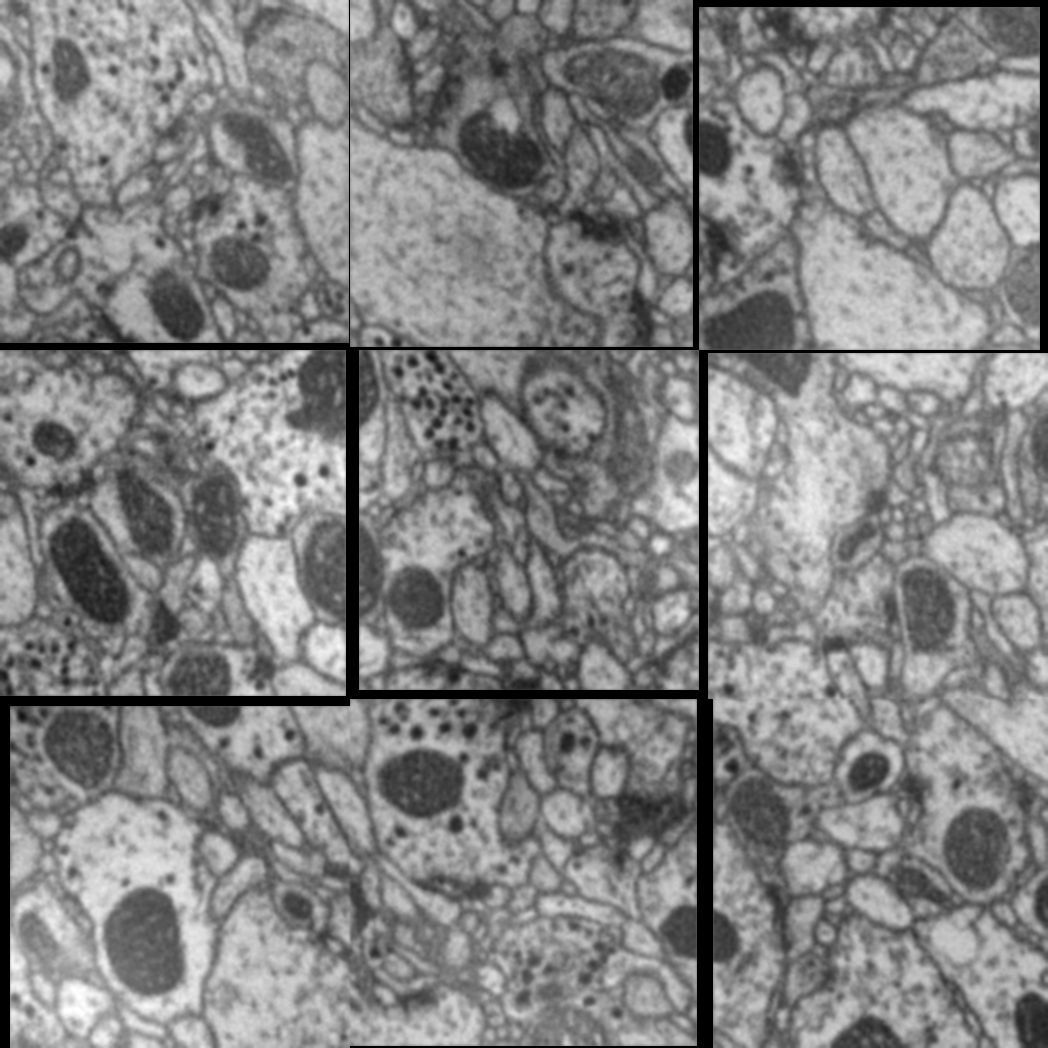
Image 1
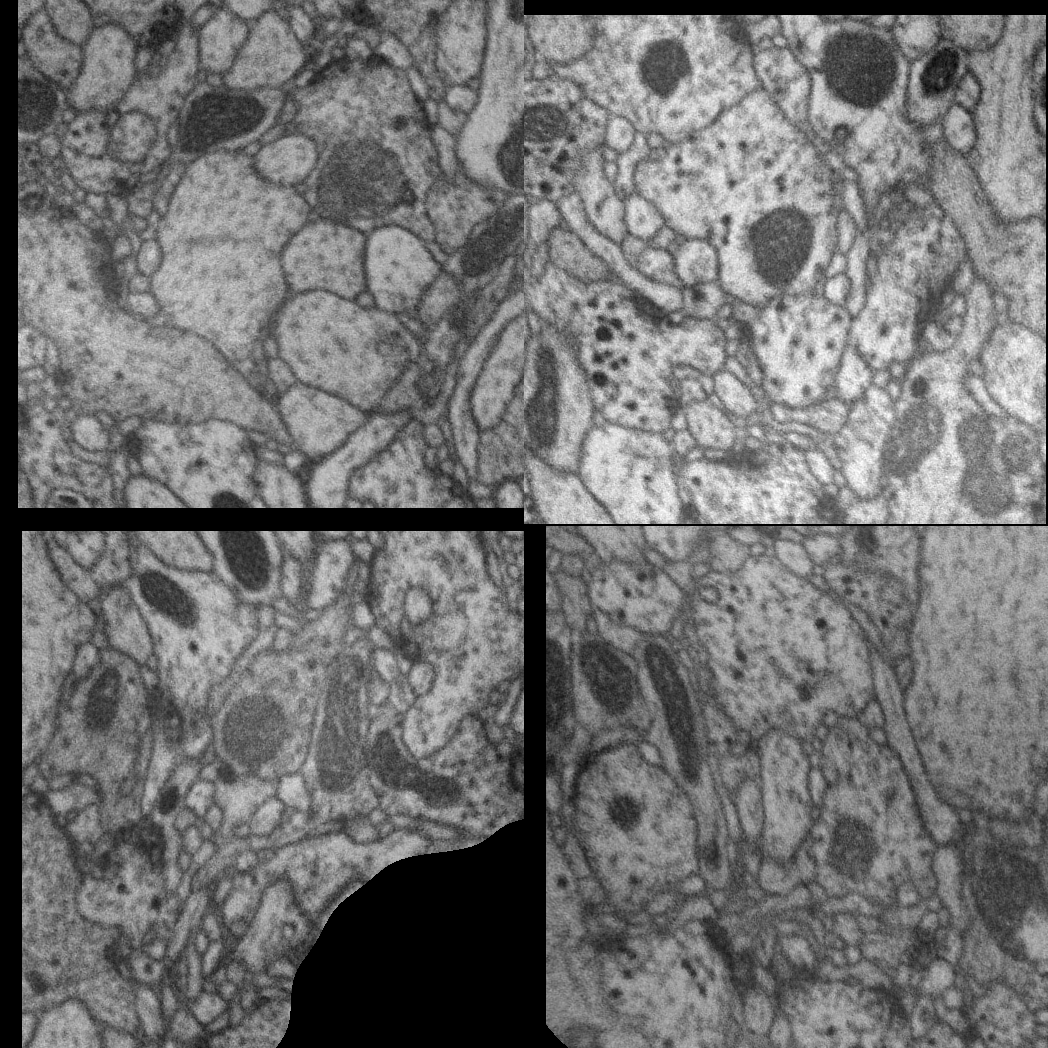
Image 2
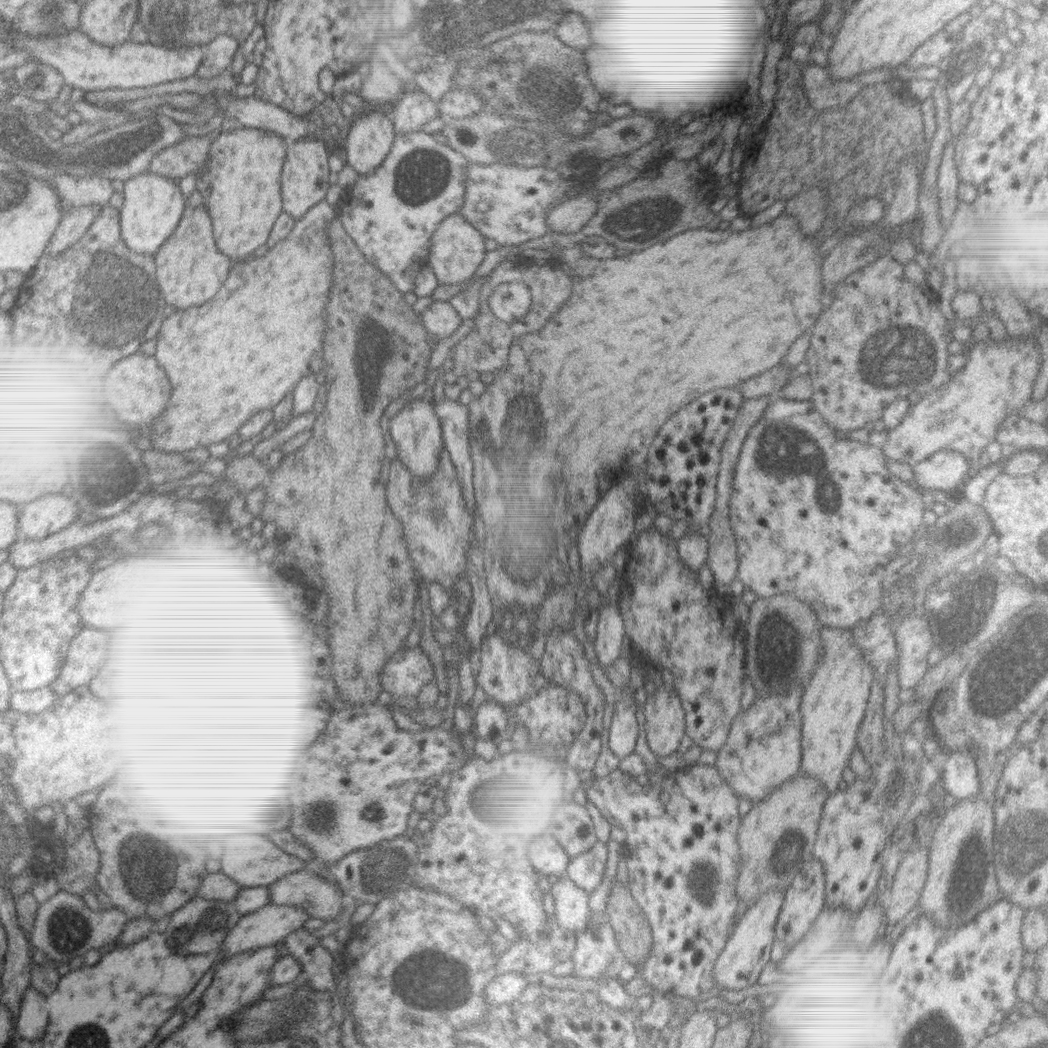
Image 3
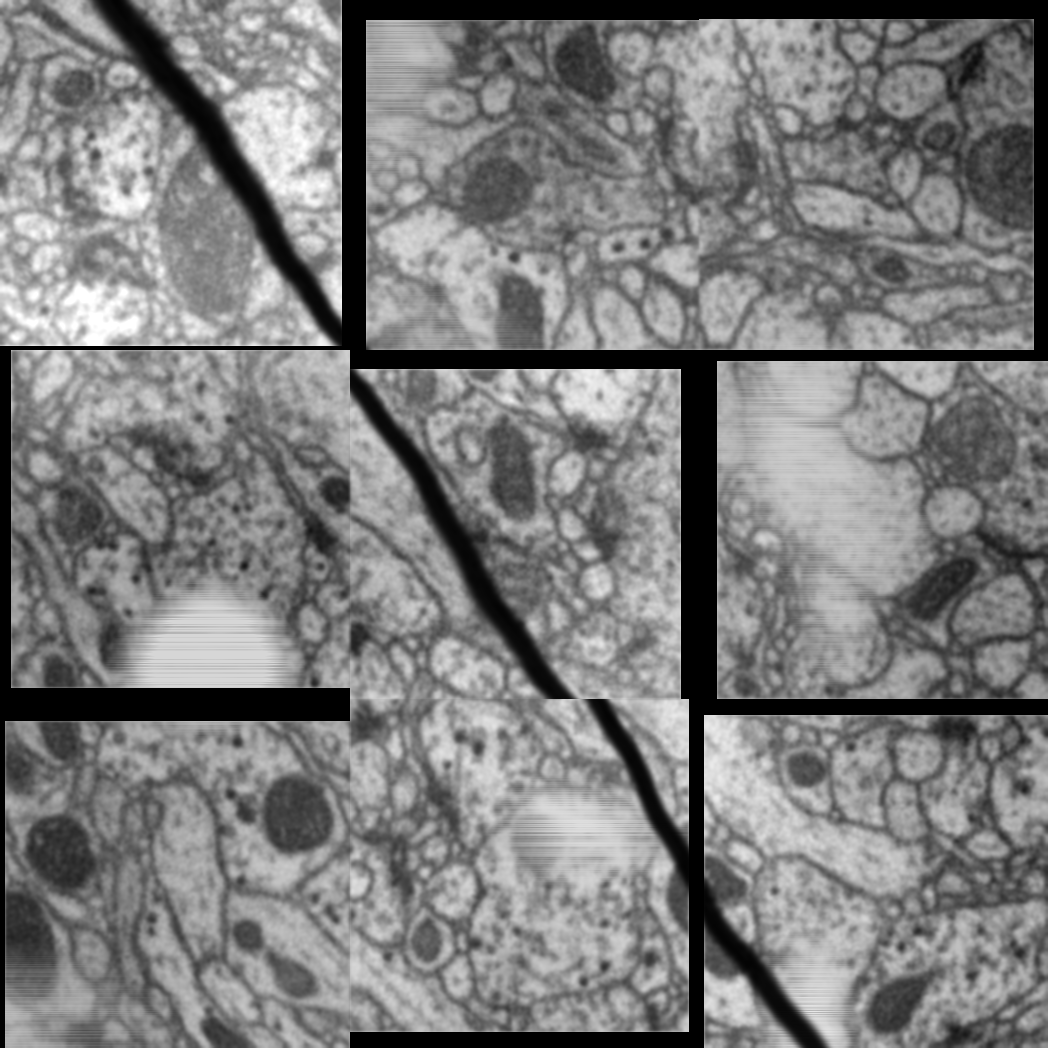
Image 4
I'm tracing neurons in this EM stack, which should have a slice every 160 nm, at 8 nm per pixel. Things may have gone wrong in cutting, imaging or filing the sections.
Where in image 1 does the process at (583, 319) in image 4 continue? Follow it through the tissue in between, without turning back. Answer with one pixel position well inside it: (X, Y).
(671, 243)

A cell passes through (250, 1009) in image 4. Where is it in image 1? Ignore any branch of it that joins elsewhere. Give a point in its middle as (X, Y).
(292, 782)

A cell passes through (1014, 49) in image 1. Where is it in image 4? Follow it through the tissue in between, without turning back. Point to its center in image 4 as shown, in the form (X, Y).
(845, 160)

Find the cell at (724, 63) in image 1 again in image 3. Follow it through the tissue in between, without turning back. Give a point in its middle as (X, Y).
(415, 107)

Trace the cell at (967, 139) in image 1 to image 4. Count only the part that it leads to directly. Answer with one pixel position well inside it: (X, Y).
(919, 308)

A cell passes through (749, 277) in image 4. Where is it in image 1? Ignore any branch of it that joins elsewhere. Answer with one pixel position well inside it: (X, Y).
(840, 172)

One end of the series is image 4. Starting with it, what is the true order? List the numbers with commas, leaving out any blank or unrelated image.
4, 2, 3, 1

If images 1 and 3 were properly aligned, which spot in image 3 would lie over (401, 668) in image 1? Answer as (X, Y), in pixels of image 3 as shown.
(729, 771)

